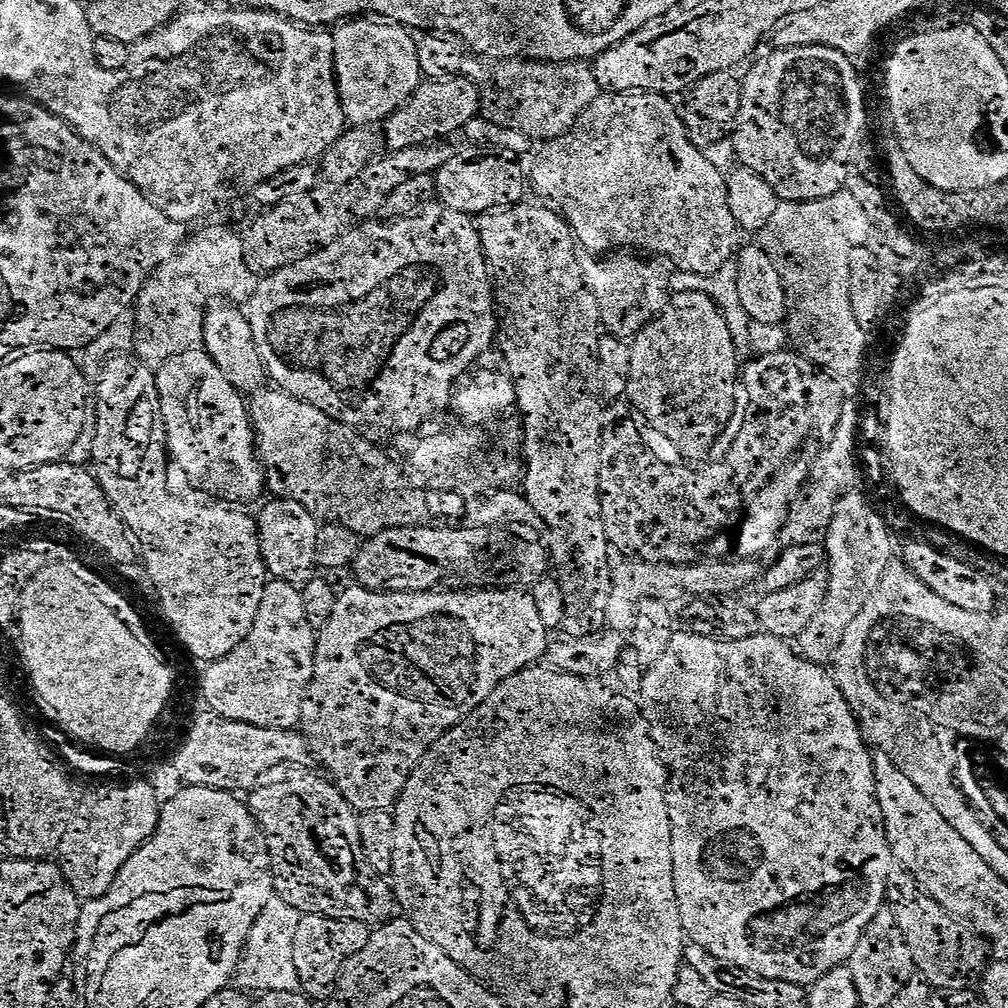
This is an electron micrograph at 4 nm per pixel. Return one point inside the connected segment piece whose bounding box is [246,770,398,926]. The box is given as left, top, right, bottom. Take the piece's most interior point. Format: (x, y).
(309, 828)

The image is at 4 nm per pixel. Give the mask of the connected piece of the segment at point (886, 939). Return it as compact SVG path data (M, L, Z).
M891 907L881 908L870 922L870 926L862 934L858 946L850 961L854 974L854 986L858 986L861 1001L865 1005L875 1000L887 1002L906 986L912 976L917 975L916 963L910 954L910 946L906 946L906 938L902 938L902 930L896 924Z

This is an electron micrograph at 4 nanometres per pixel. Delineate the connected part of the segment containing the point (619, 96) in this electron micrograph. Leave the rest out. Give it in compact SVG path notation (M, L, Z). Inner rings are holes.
M604 90L601 96L596 96L576 117L572 120L569 128L561 130L557 136L552 136L549 140L544 140L535 145L531 155L527 157L528 180L532 183L532 188L537 192L541 201L547 202L555 211L564 217L565 222L572 228L572 235L579 247L588 252L608 252L613 250L635 250L640 254L651 254L656 258L663 258L669 265L675 266L681 273L709 274L718 270L727 260L733 259L737 251L736 232L738 225L734 214L730 214L730 202L726 194L726 176L722 171L716 169L716 164L708 160L708 156L703 152L701 145L693 137L689 136L684 129L684 124L680 121L680 113L677 105L671 104L660 92L650 92L647 90Z

